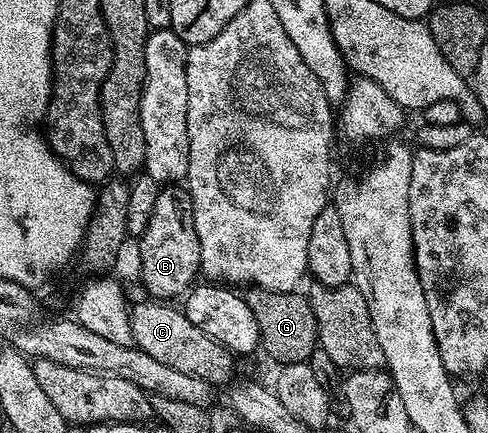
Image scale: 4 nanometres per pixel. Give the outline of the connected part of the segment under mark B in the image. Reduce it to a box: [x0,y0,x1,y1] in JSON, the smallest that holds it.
[139,185,201,301]

